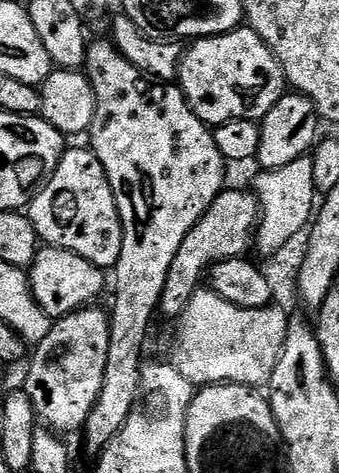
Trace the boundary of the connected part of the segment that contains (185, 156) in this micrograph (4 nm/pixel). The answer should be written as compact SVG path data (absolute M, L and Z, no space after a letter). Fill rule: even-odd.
M92 40L87 47L85 62L87 78L95 92L95 114L89 130L89 148L105 167L109 187L115 196L119 218L123 224L123 242L121 255L117 259L115 276L115 306L110 306L111 334L109 335L109 359L105 359L105 379L101 395L93 411L89 411L87 421L82 427L81 436L87 440L87 451L92 457L98 456L110 441L121 431L136 408L135 400L141 397L141 367L145 357L143 344L147 341L147 332L151 329L151 320L159 313L159 300L165 291L165 279L169 267L173 267L173 258L185 235L209 211L225 188L223 180L227 177L228 162L224 161L221 151L217 151L215 134L189 107L182 89L175 83L153 81L144 77L133 63L129 63L119 53L119 48L110 40Z

